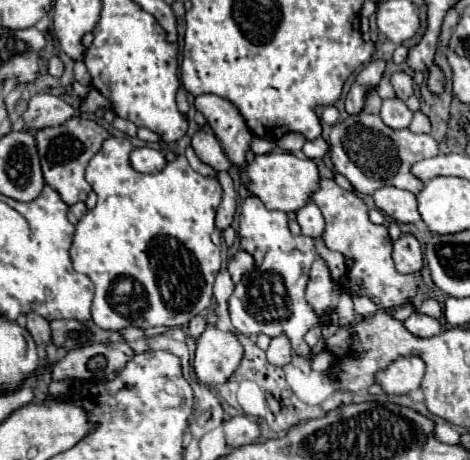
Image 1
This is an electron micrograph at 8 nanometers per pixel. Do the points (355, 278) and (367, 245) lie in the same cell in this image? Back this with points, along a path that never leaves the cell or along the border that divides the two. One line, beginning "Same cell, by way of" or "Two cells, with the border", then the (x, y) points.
Same cell, by way of (356, 268), (360, 265)

